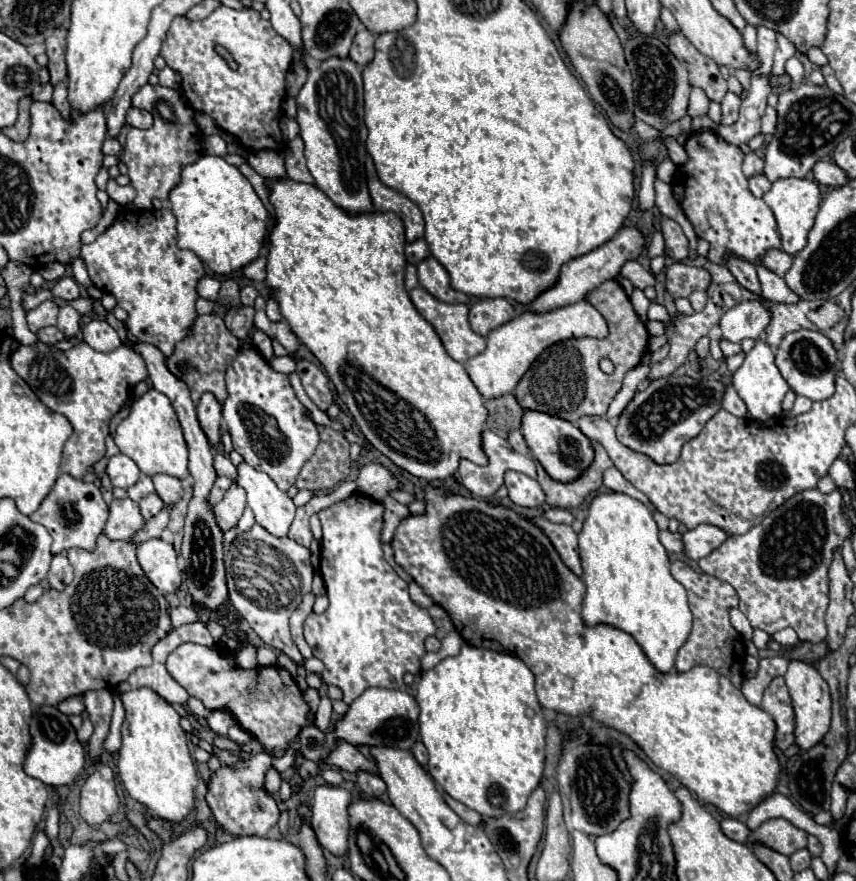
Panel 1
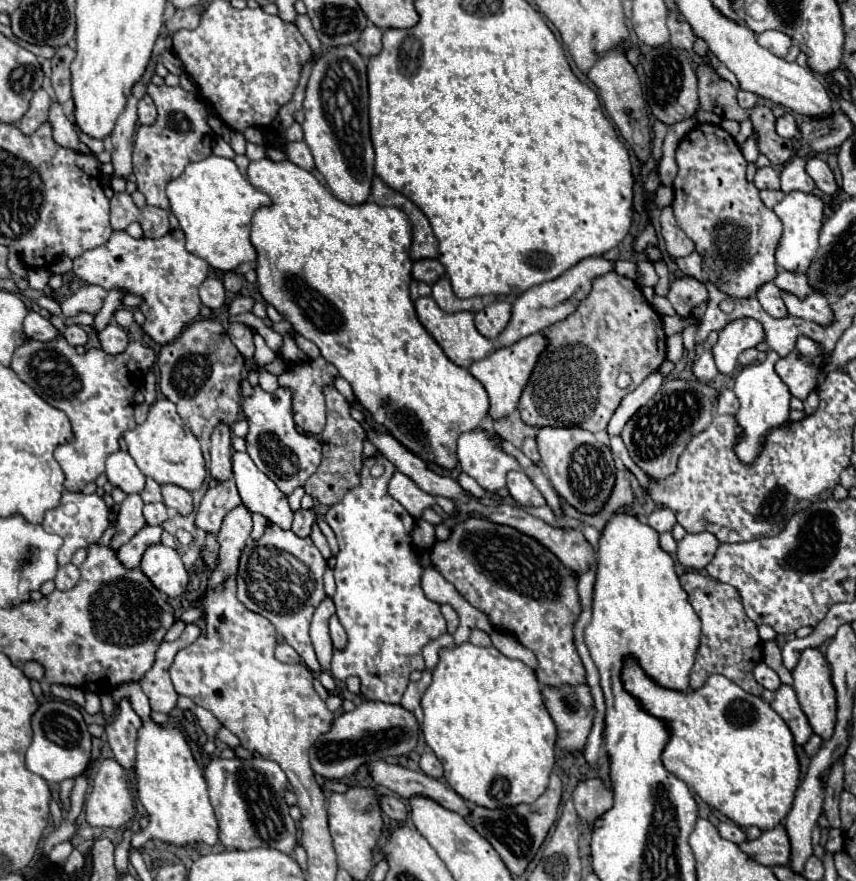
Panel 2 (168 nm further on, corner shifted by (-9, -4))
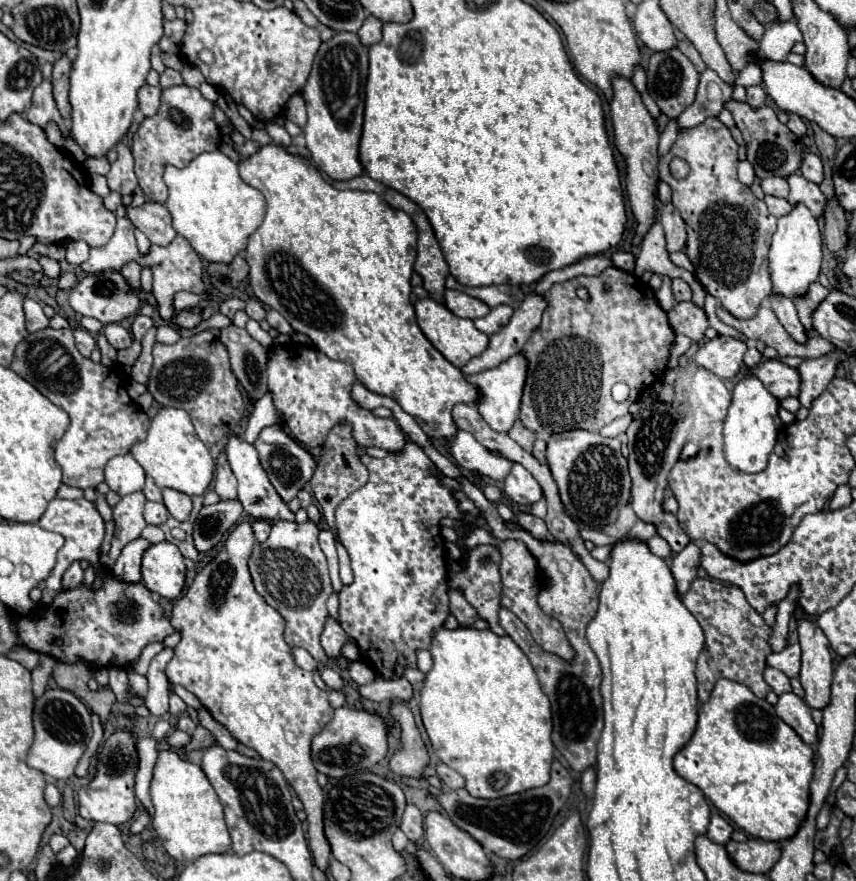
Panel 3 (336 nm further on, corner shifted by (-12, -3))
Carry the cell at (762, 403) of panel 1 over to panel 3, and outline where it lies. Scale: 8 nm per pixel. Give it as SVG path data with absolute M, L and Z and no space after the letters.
M756 377L742 379L732 393L732 403L728 415L724 419L724 457L732 469L740 473L760 473L766 463L768 455L776 445L778 431L782 421L778 417L778 399L766 391L766 387Z

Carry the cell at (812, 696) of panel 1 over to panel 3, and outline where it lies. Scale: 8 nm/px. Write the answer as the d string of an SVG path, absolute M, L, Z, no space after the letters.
M798 619L798 643L802 647L800 683L806 691L806 703L824 709L830 701L832 653L824 631L808 619Z

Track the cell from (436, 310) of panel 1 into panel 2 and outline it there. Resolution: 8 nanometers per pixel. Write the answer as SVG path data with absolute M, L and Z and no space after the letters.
M425 296L425 298L419 298L415 300L415 310L417 310L417 316L421 320L421 324L427 328L427 332L437 340L437 344L443 348L443 352L449 356L449 360L453 360L457 366L461 368L469 368L473 362L481 360L481 358L487 358L495 348L493 348L493 342L487 340L485 336L481 336L475 328L475 322L473 322L473 314L471 312L455 312L455 314L447 314L443 312L435 300L431 296Z

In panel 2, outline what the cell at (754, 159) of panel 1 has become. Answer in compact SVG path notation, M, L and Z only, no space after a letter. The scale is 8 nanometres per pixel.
M765 166L765 168L759 168L755 172L755 180L753 182L755 182L755 186L759 190L763 190L763 188L779 188L779 174L775 172L775 168Z

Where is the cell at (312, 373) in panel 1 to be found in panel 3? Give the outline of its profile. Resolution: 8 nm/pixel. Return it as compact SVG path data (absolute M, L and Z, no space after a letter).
M336 425L332 427L332 431L328 433L324 445L322 445L322 453L316 465L316 471L310 479L310 489L318 501L318 505L322 507L322 515L326 525L330 527L330 531L334 533L334 539L338 539L336 533L336 525L334 525L334 509L340 501L344 501L352 491L360 489L364 483L368 481L368 469L360 463L360 457L356 453L356 441L352 437L352 429L350 425Z

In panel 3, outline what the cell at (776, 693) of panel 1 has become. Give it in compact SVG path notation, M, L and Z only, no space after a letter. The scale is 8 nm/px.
M794 693L780 695L780 699L776 703L776 715L784 723L788 723L802 737L802 741L808 745L818 741L818 727L812 719L810 711L812 709L806 705L806 701L796 697Z

